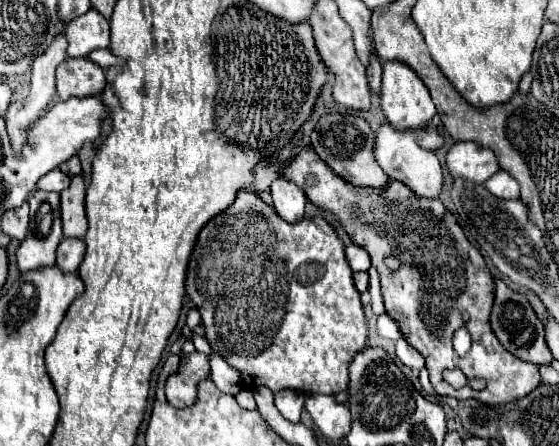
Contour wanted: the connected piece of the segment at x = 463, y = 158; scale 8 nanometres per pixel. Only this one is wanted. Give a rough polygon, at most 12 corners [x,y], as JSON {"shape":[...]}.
{"shape":[[456,143],[446,157],[452,177],[484,183],[500,171],[490,147]]}

